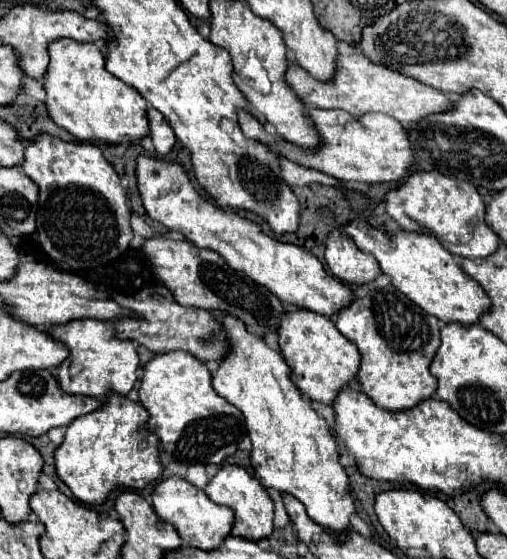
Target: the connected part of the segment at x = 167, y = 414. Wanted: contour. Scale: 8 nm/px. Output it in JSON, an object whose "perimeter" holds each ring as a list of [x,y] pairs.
{"perimeter":[[[181,350],[157,354],[145,364],[139,402],[149,412],[145,430],[153,432],[163,450],[181,464],[221,464],[247,436],[243,414],[213,390],[205,362]]]}

